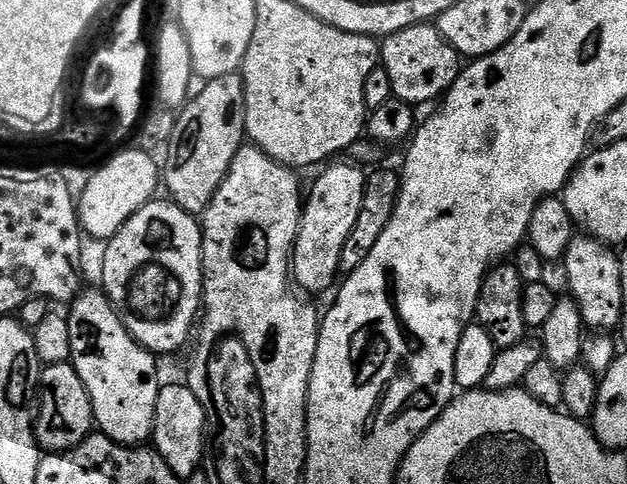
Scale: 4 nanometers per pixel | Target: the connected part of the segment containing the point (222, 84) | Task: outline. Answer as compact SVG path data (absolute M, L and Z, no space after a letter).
M240 72L208 81L198 98L189 100L179 109L173 138L166 147L168 161L162 164L162 184L172 203L182 210L202 214L210 206L210 198L222 186L222 178L234 162L234 154L245 143L246 90Z

